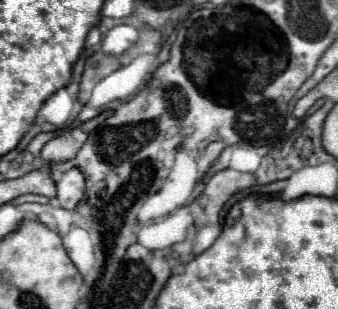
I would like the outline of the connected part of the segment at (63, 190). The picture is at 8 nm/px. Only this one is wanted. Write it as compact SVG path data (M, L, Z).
M71 169L61 175L57 181L57 201L63 209L75 209L75 205L83 199L85 179L79 169Z

